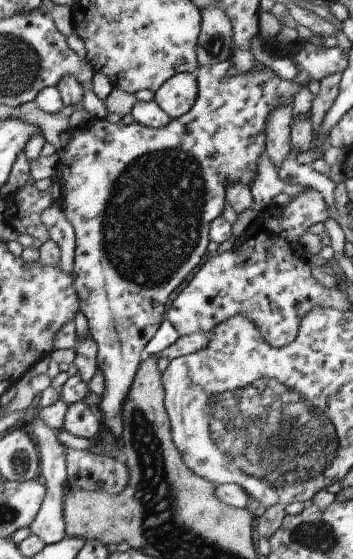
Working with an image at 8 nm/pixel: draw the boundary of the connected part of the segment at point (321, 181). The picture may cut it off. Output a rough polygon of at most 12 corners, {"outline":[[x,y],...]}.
{"outline":[[282,163],[278,176],[294,187],[307,186],[323,195],[337,219],[336,186],[310,164]]}

